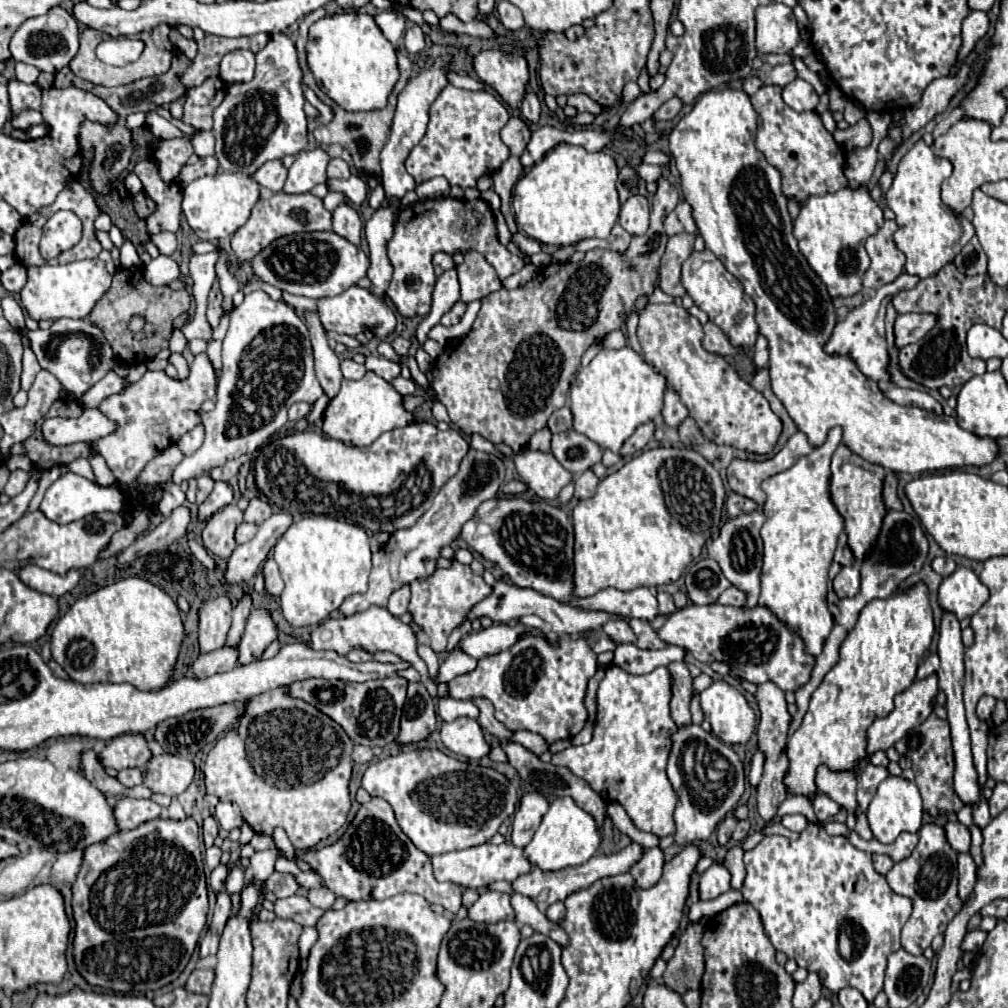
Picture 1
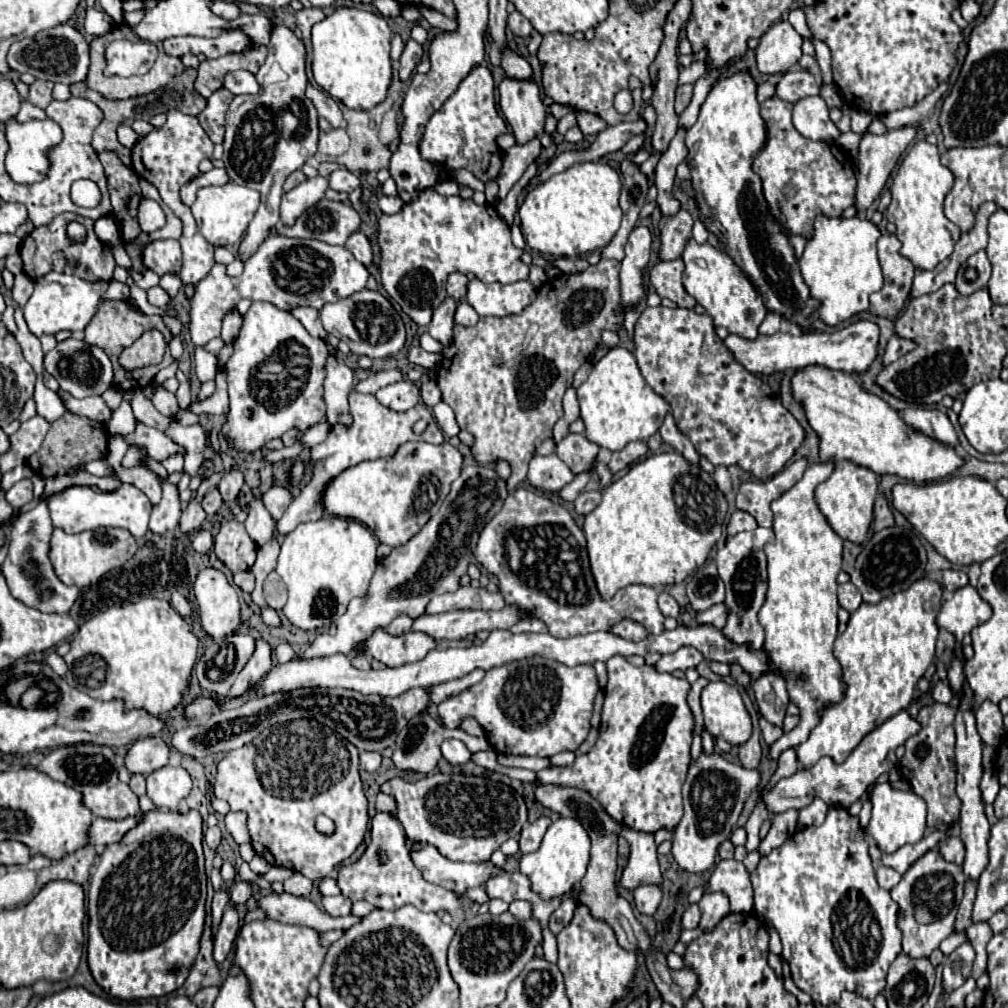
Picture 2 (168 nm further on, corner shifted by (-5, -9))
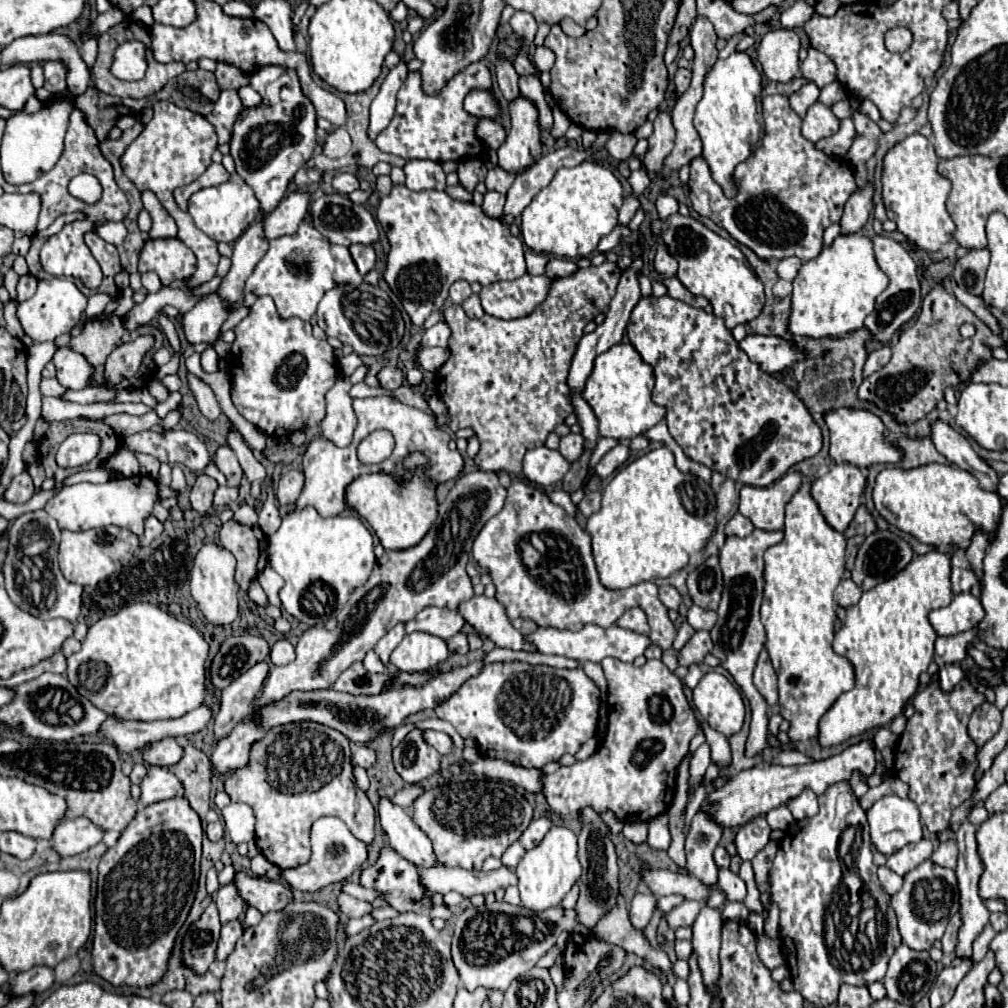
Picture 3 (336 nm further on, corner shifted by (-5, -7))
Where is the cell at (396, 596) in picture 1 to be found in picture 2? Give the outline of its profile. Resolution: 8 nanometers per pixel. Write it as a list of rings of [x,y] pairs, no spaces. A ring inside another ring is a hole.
[[[398,615],[388,627],[386,627],[386,631],[390,633],[390,635],[402,635],[402,633],[408,633],[410,629],[412,629],[412,617],[406,617],[406,615]]]

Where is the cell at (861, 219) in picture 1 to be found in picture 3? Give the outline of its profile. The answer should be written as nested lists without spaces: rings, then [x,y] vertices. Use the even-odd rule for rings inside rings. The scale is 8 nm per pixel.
[[[862,233],[840,235],[832,247],[804,263],[794,279],[792,307],[788,317],[788,333],[822,339],[822,337],[846,337],[858,331],[864,319],[874,311],[876,297],[888,287],[886,275],[880,271],[872,241]]]

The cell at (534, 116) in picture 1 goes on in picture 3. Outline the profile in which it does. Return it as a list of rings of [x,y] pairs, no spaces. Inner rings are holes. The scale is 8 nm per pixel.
[[[488,191],[488,193],[484,195],[482,211],[484,211],[486,215],[490,215],[492,219],[500,219],[502,209],[504,209],[504,195],[500,195],[500,193],[496,193],[496,191]]]

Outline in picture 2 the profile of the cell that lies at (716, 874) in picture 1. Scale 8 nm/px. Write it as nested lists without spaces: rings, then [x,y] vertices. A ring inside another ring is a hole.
[[[704,893],[702,899],[698,901],[698,907],[702,913],[702,921],[700,921],[702,931],[712,931],[716,923],[720,923],[722,917],[730,913],[728,897],[724,893]]]

